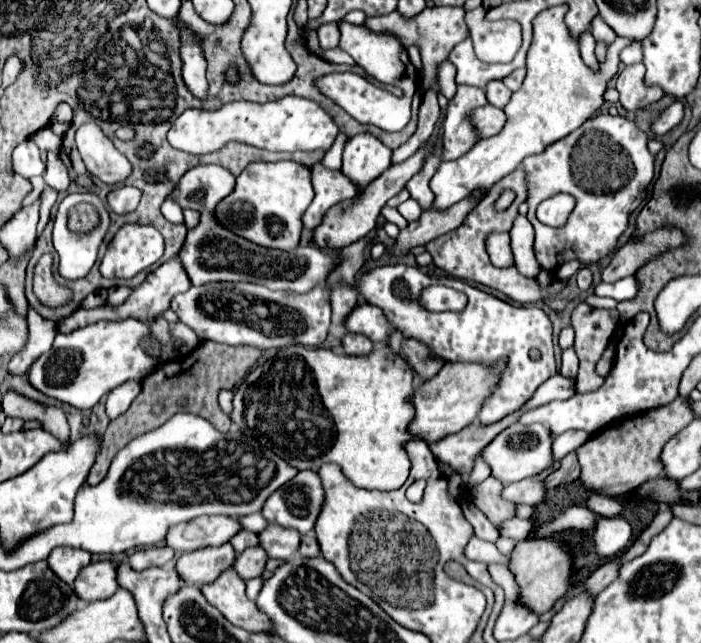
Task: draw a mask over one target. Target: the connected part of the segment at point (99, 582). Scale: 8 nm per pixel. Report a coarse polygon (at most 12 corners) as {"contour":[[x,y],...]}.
{"contour":[[111,560],[85,566],[75,580],[85,602],[105,600],[119,590]]}

